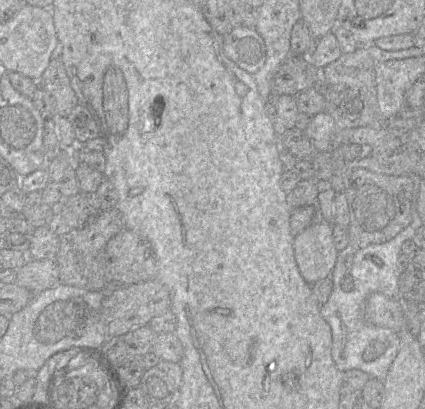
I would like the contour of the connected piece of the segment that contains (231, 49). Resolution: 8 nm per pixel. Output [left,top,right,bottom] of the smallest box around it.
[223,27,266,74]

